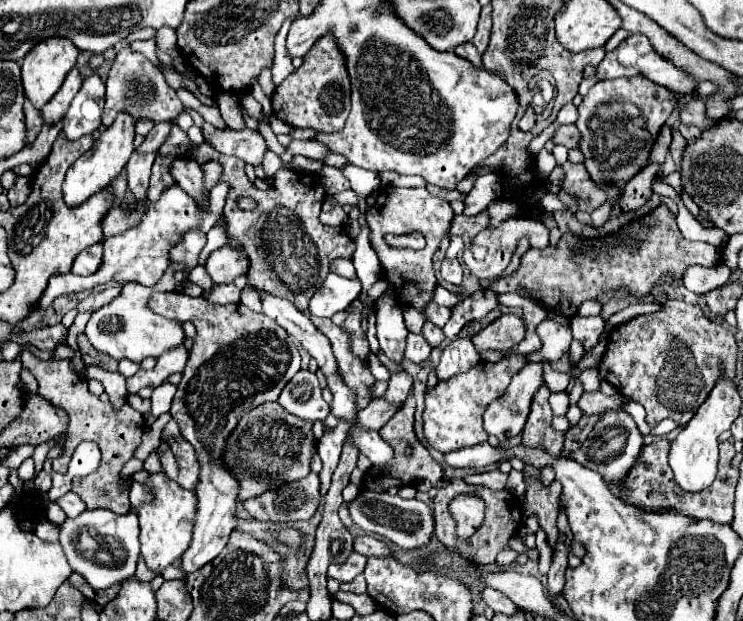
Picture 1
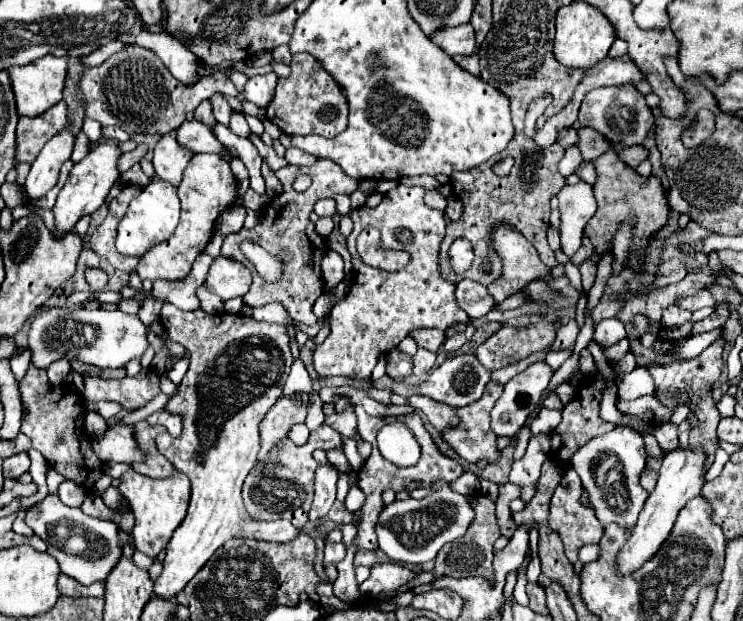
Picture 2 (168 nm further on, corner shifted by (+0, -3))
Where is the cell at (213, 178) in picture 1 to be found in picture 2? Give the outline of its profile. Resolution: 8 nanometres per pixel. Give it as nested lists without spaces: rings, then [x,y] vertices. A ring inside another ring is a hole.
[[[198,153],[190,159],[188,167],[184,169],[184,177],[178,185],[178,197],[182,203],[182,215],[180,215],[180,223],[174,229],[172,237],[168,237],[166,241],[158,243],[156,247],[152,247],[150,251],[146,251],[136,267],[140,279],[166,279],[166,281],[176,281],[176,279],[184,279],[184,275],[188,275],[188,271],[192,269],[192,263],[196,259],[196,255],[200,255],[200,251],[204,251],[204,247],[208,245],[208,241],[212,239],[212,231],[214,231],[214,223],[220,217],[222,211],[230,209],[238,197],[238,181],[230,171],[230,165],[214,153]]]

